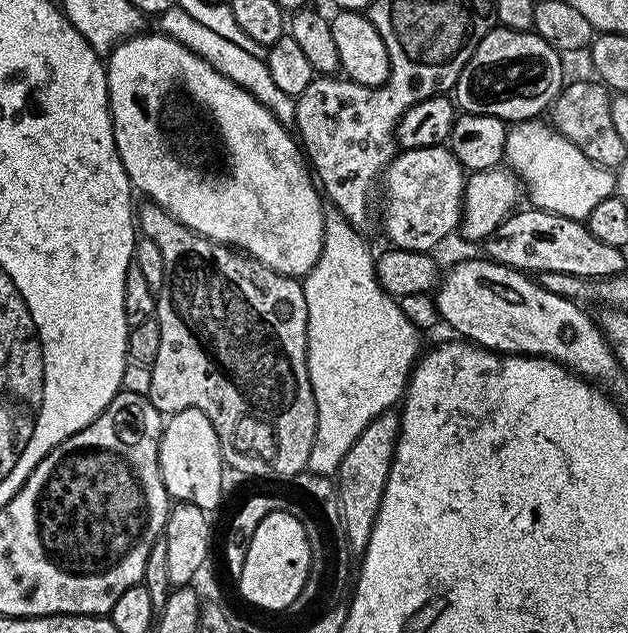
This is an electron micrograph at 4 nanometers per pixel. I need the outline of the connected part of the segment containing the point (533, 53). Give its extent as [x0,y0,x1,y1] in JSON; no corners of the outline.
[454,26,565,125]

